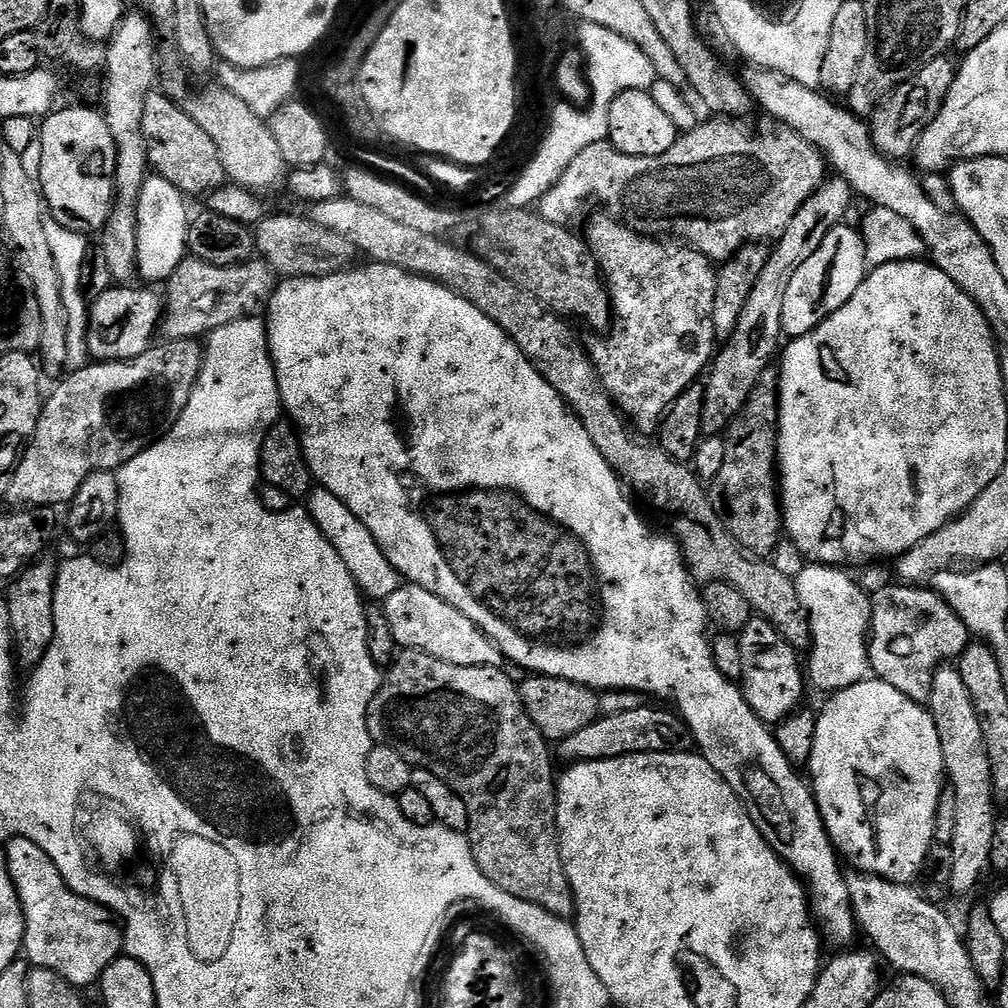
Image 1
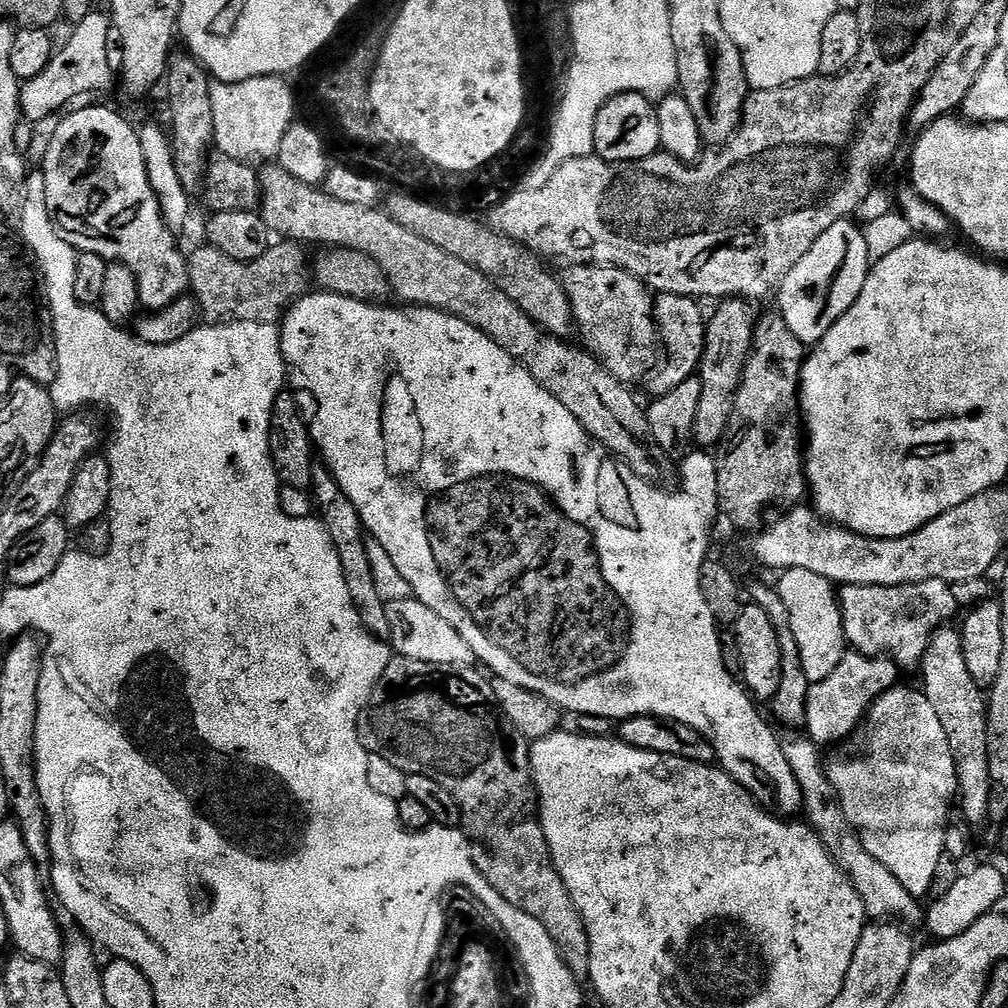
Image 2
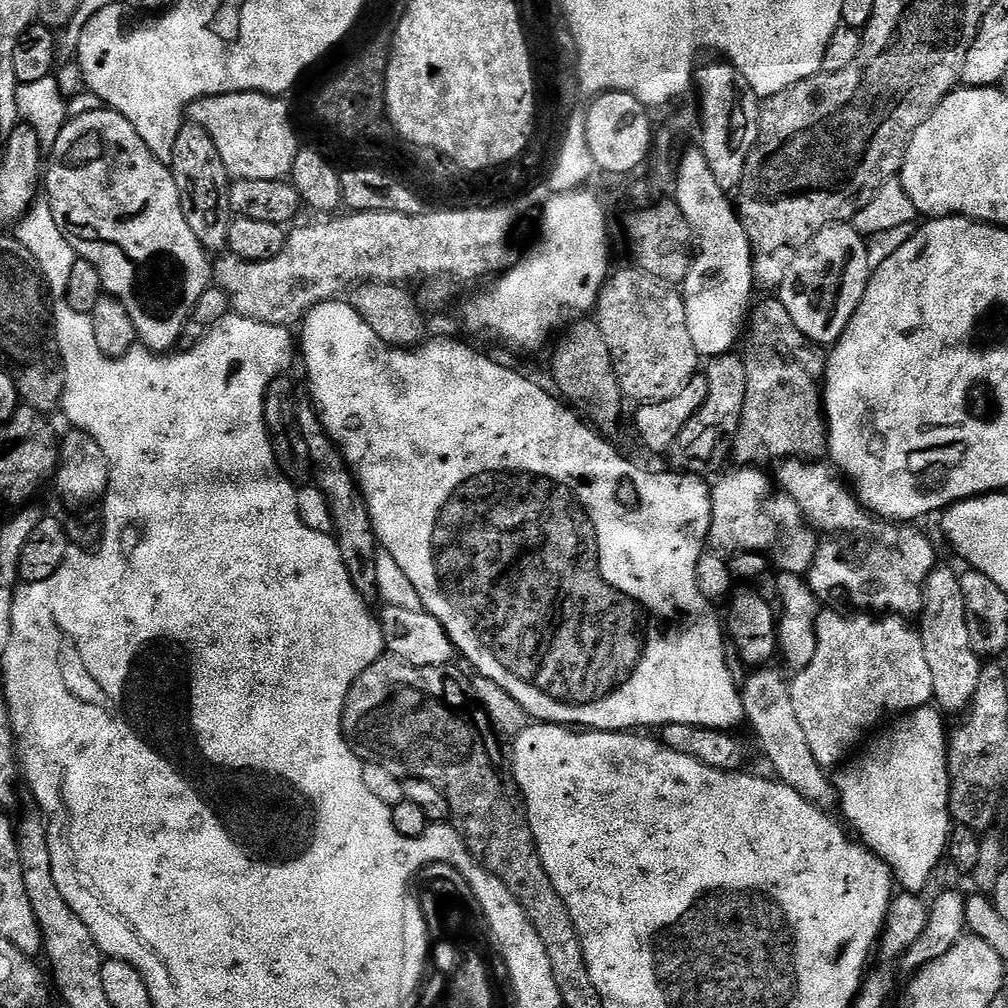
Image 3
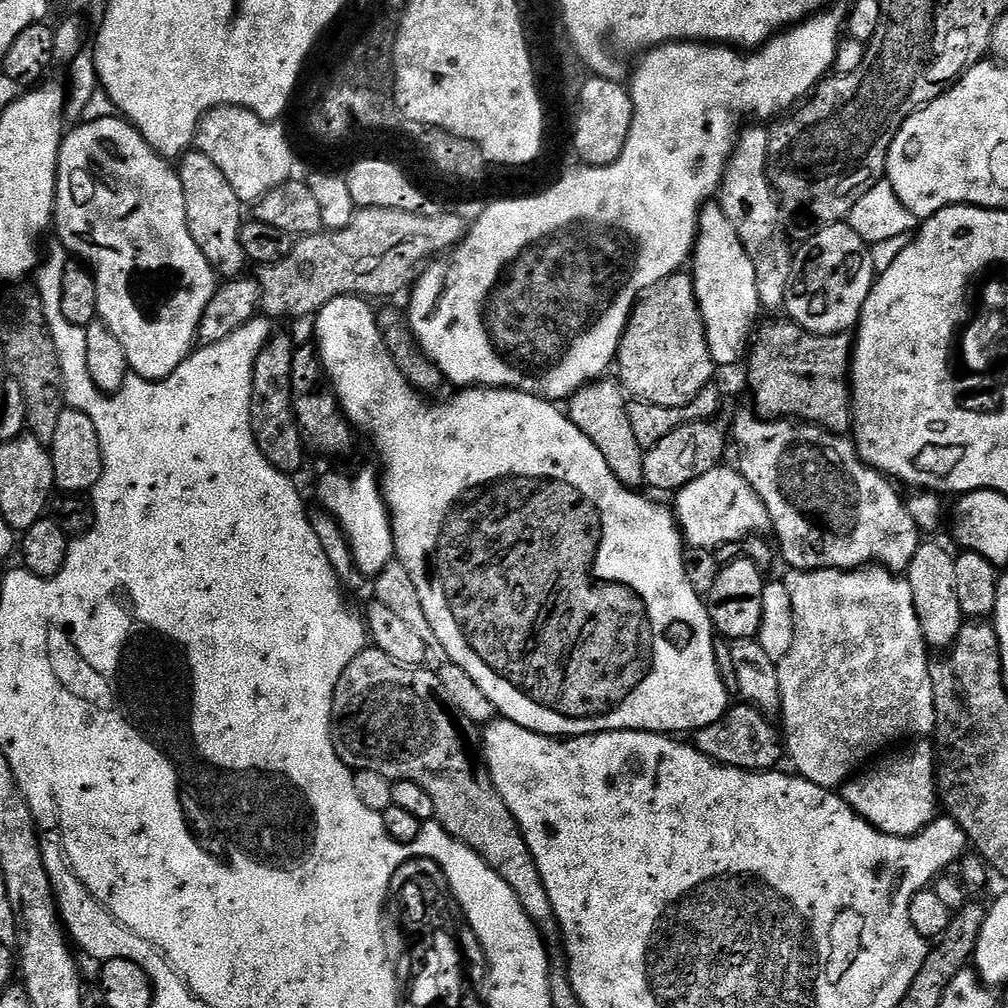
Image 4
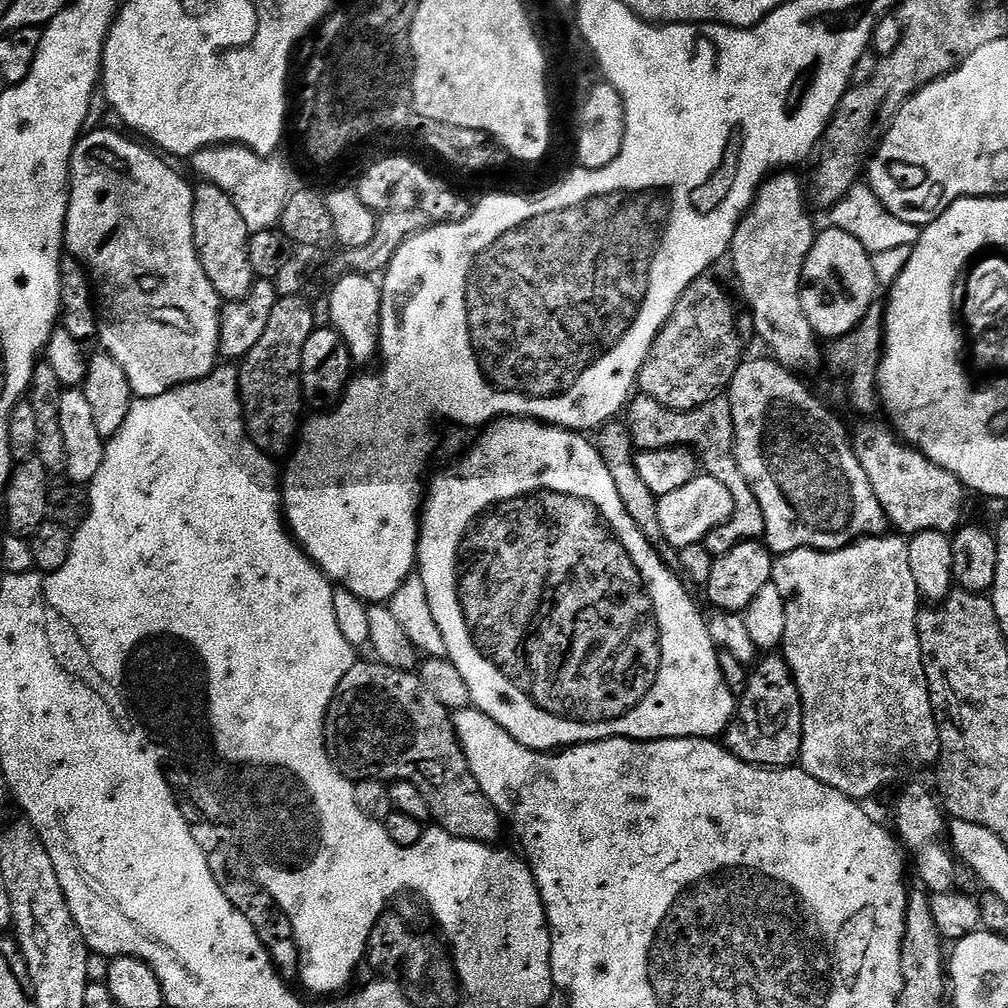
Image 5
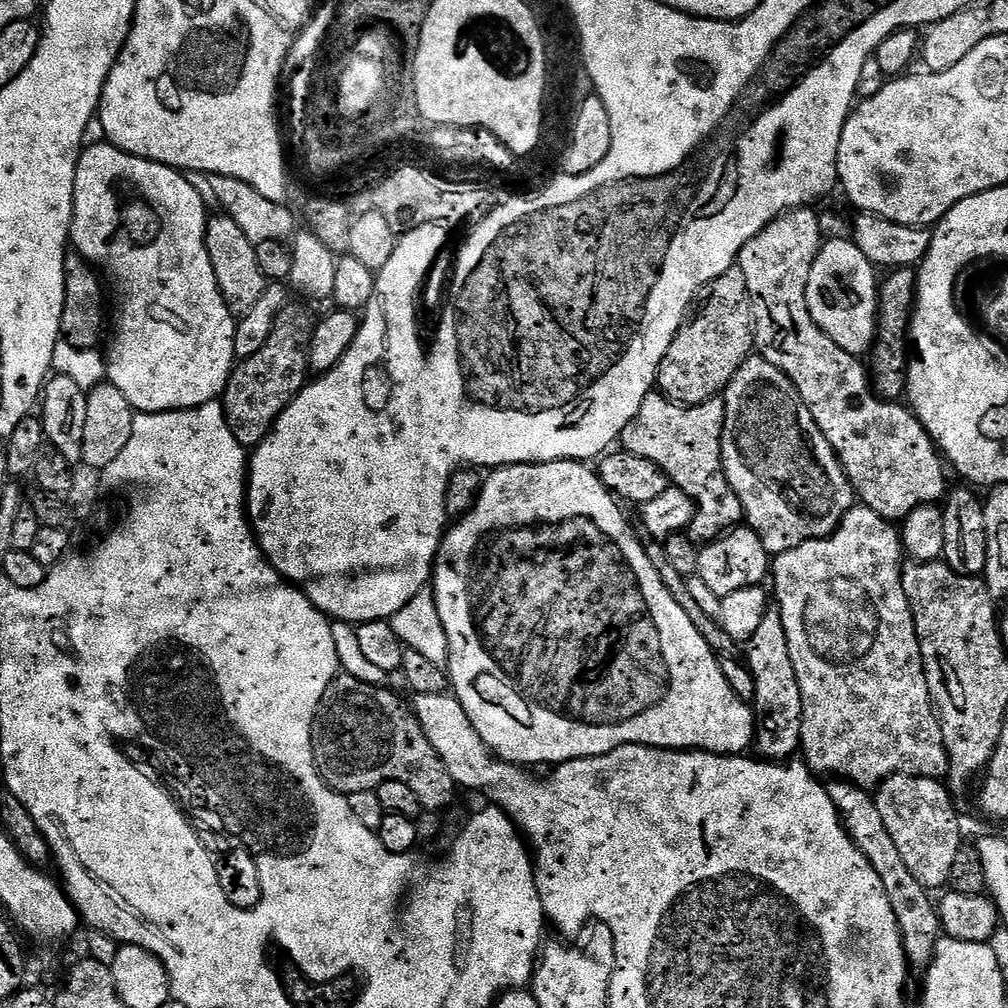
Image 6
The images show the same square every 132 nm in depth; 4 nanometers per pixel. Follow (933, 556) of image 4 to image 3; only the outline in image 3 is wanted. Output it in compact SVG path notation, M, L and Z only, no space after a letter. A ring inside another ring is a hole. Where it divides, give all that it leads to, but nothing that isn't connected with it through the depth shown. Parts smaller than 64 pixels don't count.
M943 566L933 568L924 580L924 607L919 613L919 620L922 650L926 650L926 663L934 677L935 703L941 713L963 713L978 688L982 660L976 655L974 646L970 646L970 626L966 626L966 608L957 573Z

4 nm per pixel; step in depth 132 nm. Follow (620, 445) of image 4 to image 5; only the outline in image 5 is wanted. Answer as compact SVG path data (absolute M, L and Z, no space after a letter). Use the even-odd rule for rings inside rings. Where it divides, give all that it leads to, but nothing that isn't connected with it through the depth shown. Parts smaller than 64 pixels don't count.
M609 422L599 429L598 447L602 462L606 462L606 470L610 470L610 478L614 478L614 487L618 490L618 498L622 498L622 506L626 506L626 514L634 518L638 530L646 534L649 542L656 545L656 553L662 558L667 568L673 570L680 567L680 554L678 549L664 539L661 523L658 522L658 504L653 492L646 487L646 482L638 478L636 469L637 449L632 443L632 433L628 431L628 425L624 422Z

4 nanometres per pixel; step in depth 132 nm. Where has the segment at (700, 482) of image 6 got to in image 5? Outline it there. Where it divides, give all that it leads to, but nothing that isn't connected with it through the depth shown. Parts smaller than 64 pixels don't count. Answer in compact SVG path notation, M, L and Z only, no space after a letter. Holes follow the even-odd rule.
M640 394L627 405L626 423L637 449L653 452L659 448L691 448L706 475L718 479L729 490L734 502L732 518L714 529L703 541L712 556L730 554L734 546L745 544L747 540L759 541L763 537L762 506L758 506L758 498L754 498L754 490L750 490L736 461L734 414L727 395L716 396L701 408L689 412L675 412L654 402L654 398Z

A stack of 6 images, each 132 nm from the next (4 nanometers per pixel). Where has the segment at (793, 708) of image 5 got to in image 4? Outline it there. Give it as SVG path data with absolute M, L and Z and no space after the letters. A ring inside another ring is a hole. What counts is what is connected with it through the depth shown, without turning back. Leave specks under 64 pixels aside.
M736 702L729 707L724 719L700 728L694 734L694 747L706 758L728 768L741 768L743 772L770 772L786 756L786 749L779 727L771 724L765 713L751 704Z

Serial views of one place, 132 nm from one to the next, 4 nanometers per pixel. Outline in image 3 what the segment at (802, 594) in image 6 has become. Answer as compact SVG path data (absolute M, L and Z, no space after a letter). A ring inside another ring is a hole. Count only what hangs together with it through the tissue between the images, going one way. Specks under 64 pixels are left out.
M824 610L817 615L814 656L810 658L810 666L799 669L793 675L796 677L791 677L790 698L794 718L798 718L802 734L806 734L810 754L825 770L843 765L861 747L860 739L879 720L887 721L933 703L934 677L926 663L926 650L922 650L919 631L908 624L911 623L907 619L891 614L841 614Z

